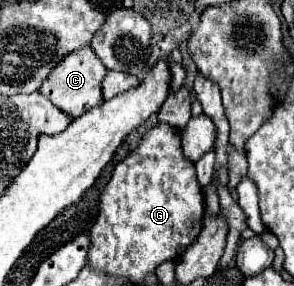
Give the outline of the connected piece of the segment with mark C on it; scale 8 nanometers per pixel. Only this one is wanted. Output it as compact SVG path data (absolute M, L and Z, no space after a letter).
M86 45L78 51L72 51L70 55L66 55L62 59L62 63L58 63L50 75L44 79L40 93L46 95L56 107L60 107L64 113L78 117L82 113L86 113L88 109L96 107L102 103L102 79L106 75L106 67L102 67L102 61L94 55L92 47Z

